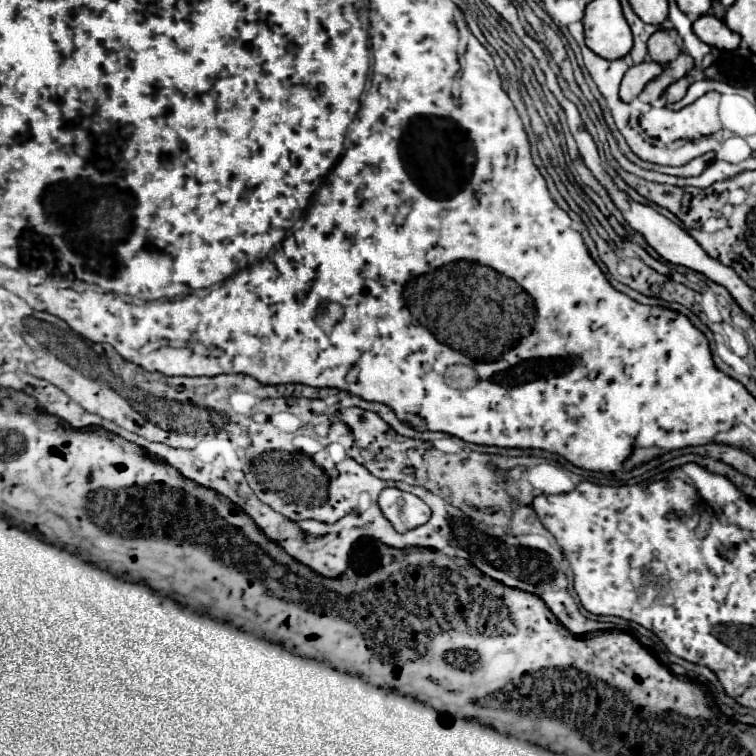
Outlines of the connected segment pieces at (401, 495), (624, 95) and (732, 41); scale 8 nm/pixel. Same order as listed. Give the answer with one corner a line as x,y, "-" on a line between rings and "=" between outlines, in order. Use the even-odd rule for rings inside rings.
386,488
382,490
378,502
384,516
394,524
398,532
408,532
430,520
430,508
410,492
402,492
398,488
=
642,62
642,64
634,64
632,68
628,68
628,72
622,78
620,84
620,98
624,102
632,102
634,98
638,98
638,94
642,92
642,88
654,80
656,76
662,74
662,66
656,62
=
712,14
700,16
694,24
694,34
708,46
720,48
720,50
736,50
740,44
740,36
736,32
730,32
722,20
718,20

